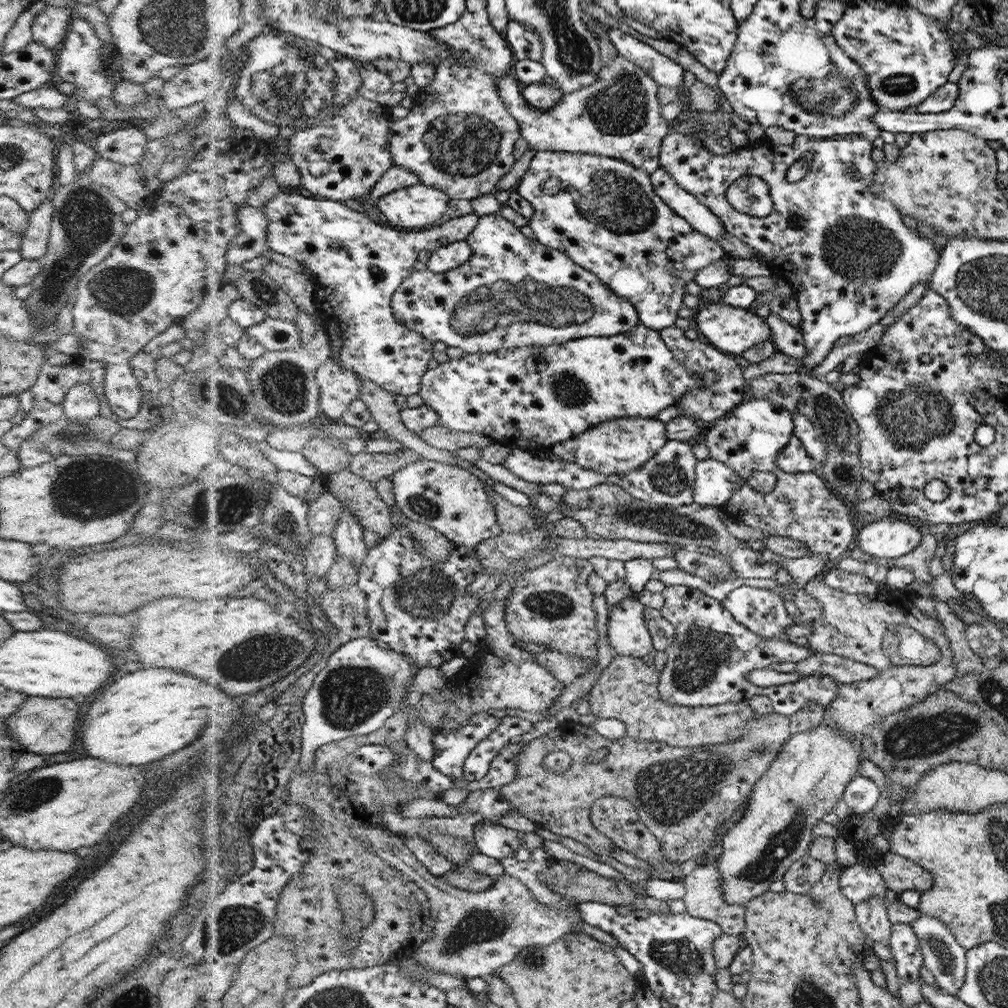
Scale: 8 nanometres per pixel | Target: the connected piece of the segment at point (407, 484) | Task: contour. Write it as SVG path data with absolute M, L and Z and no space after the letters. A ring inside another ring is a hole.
M422 460L418 463L409 464L399 470L392 478L397 504L410 517L418 522L436 527L440 532L448 535L454 542L458 542L475 549L477 545L489 538L498 536L502 530L496 522L493 502L485 490L484 483L474 474L465 469L461 462L456 466Z

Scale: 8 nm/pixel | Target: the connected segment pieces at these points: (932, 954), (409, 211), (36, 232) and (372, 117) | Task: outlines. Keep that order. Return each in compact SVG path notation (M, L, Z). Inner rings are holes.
M920 913L918 920L912 921L909 925L916 932L916 939L920 940L920 950L923 951L923 966L934 974L937 985L941 987L942 991L952 996L959 994L961 986L965 983L967 950L959 942L956 942L952 930L938 917Z
M419 183L386 195L376 206L387 216L391 226L423 230L423 226L444 218L450 210L450 200L453 199L444 190Z
M49 198L29 213L28 227L24 233L24 238L22 238L22 244L20 244L19 253L22 254L22 259L41 260L46 255L53 211L53 203Z
M359 92L349 104L318 126L297 131L291 143L293 161L304 178L304 191L321 199L349 201L372 196L380 180L395 166L391 151L390 111L379 104L373 95ZM316 162L316 172L312 164ZM328 162L328 172L318 174L320 166Z

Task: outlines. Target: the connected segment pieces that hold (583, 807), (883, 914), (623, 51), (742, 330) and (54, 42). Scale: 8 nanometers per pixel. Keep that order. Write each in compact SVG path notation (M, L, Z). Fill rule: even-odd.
M804 704L804 706L801 706L802 710L800 710L799 712L796 712L796 714L792 714L792 716L782 716L780 714L777 713L773 713L773 714L768 714L767 716L758 716L756 718L754 718L754 720L750 720L750 722L748 722L748 728L746 728L746 734L744 734L744 738L740 738L738 740L735 741L730 741L727 743L722 743L722 744L715 744L715 745L704 745L703 747L686 747L686 748L682 748L682 747L672 747L672 746L668 746L667 744L664 744L662 742L650 742L650 741L646 741L646 740L638 740L638 739L632 739L630 737L628 737L627 735L624 736L624 738L619 739L619 740L610 740L610 739L606 739L600 735L598 735L598 733L596 733L596 731L592 731L592 729L590 729L590 726L585 726L582 724L576 724L576 723L560 723L558 728L554 731L551 731L549 734L546 734L545 736L540 736L539 738L536 738L530 742L528 742L526 744L526 746L522 749L522 752L517 756L517 769L516 769L516 774L515 774L515 779L512 780L512 782L509 782L510 784L504 784L504 786L500 787L500 793L502 793L502 797L504 797L504 799L506 799L506 801L508 801L508 803L510 803L510 805L512 805L512 807L514 807L515 810L517 810L517 812L522 813L526 818L529 818L530 820L532 820L534 823L536 823L539 827L541 828L546 828L546 830L550 830L550 832L554 832L554 834L558 834L559 836L568 836L568 838L574 838L574 840L578 840L580 841L584 846L588 846L593 853L599 854L599 855L608 855L608 856L612 856L613 857L613 851L617 848L619 848L619 846L616 846L616 844L614 844L614 842L612 842L612 840L610 840L610 838L608 838L608 836L604 836L604 834L602 834L602 832L600 832L599 830L596 830L596 827L592 824L591 822L591 818L590 818L590 810L591 810L591 806L592 804L594 804L596 801L599 801L600 798L603 798L604 796L614 796L614 797L621 797L624 799L627 799L628 801L630 801L630 803L634 804L635 809L638 811L639 813L639 817L642 819L642 821L644 822L644 824L646 824L646 826L648 826L648 829L651 830L651 833L653 835L655 835L655 837L661 842L661 847L663 848L663 855L665 856L665 859L668 859L670 862L675 862L675 863L682 863L682 862L686 862L686 860L690 860L690 859L694 859L700 856L704 856L707 854L708 849L710 848L710 846L712 846L713 844L713 840L714 840L714 836L712 836L712 828L720 828L720 824L722 824L722 822L726 823L726 820L730 820L729 818L718 818L718 816L720 816L720 814L726 814L726 810L728 810L728 812L730 812L730 814L732 814L732 810L736 810L736 808L738 808L738 806L742 807L742 804L744 804L744 802L746 802L746 798L750 798L751 795L753 794L753 790L755 789L756 783L759 782L760 777L763 777L766 773L767 770L769 769L769 767L771 766L771 763L773 762L773 760L775 760L775 758L777 756L779 756L779 753L781 752L781 750L783 750L783 745L789 741L789 739L791 737L794 737L794 735L798 735L798 733L802 733L802 732L808 732L808 731L812 731L812 729L816 729L816 727L818 727L818 725L822 725L822 722L824 722L826 720L826 710L823 708L822 705L818 705L818 704ZM599 748L607 748L608 749L608 754L606 754L606 756L604 756L604 758L601 761L596 761L593 763L587 763L586 761L586 756L590 755L590 754L594 754L594 752L596 752L596 750L598 750ZM554 750L563 750L564 752L567 752L571 757L572 757L572 764L570 765L570 770L568 770L568 772L566 773L566 778L564 778L564 774L550 774L550 772L546 772L546 770L544 770L544 768L542 768L542 760L544 760L544 756L546 756L546 754L550 754L550 752L554 752ZM710 810L712 810L712 812L714 812L714 822L678 822L678 820L688 820L688 818L690 818L690 820L692 820L692 818L694 818L694 820L696 820L696 818L704 818L704 816L710 816Z
M870 897L856 905L859 926L870 942L887 946L891 941L892 922L888 919L888 903L884 898Z
M609 27L606 34L621 58L626 58L643 68L660 86L676 88L679 90L679 94L685 92L685 68L682 68L680 64L676 64L674 60L660 54L649 44L628 36L628 33L624 33L620 29Z
M702 302L692 320L695 329L700 330L702 336L708 338L710 344L716 347L718 351L723 351L730 356L741 355L748 348L752 348L760 342L766 342L766 340L772 341L773 338L770 327L756 313L752 313L748 309L728 306L722 302L716 304Z
M46 5L32 23L33 40L46 48L58 49L74 17L72 8Z

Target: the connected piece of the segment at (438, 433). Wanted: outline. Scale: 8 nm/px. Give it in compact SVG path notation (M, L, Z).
M440 424L426 428L420 435L428 444L452 453L466 446L476 446L482 449L493 442L490 437L482 432L454 432L447 426Z

